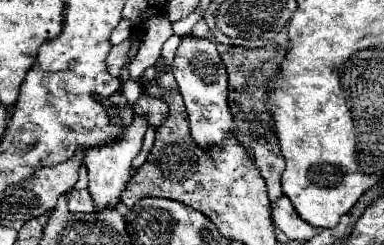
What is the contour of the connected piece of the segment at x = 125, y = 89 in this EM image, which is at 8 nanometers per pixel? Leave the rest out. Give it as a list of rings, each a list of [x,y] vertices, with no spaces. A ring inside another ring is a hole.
[[[129,78],[124,82],[121,92],[126,97],[128,103],[133,105],[141,95],[142,92],[141,83],[136,82]]]

